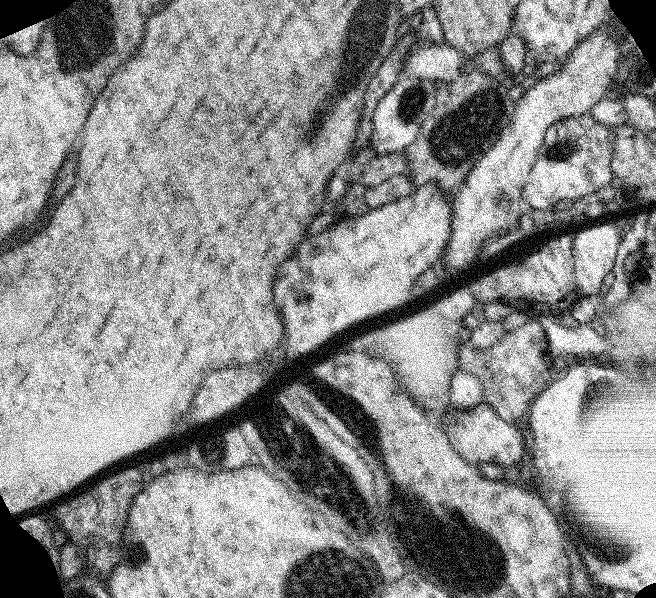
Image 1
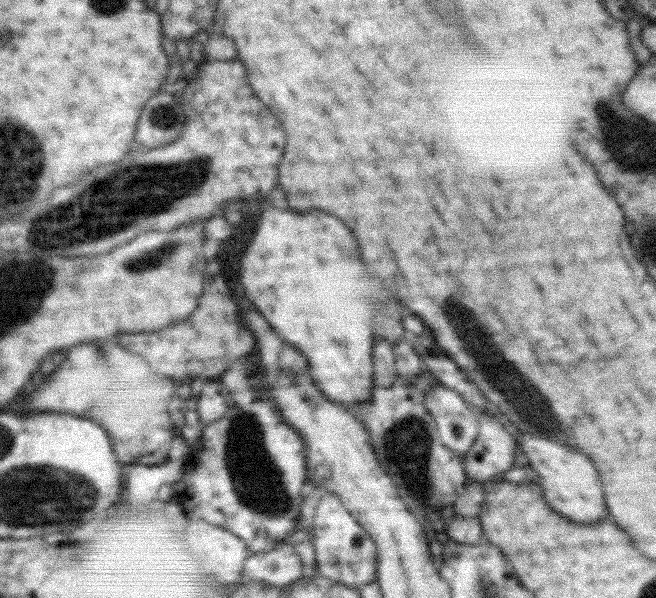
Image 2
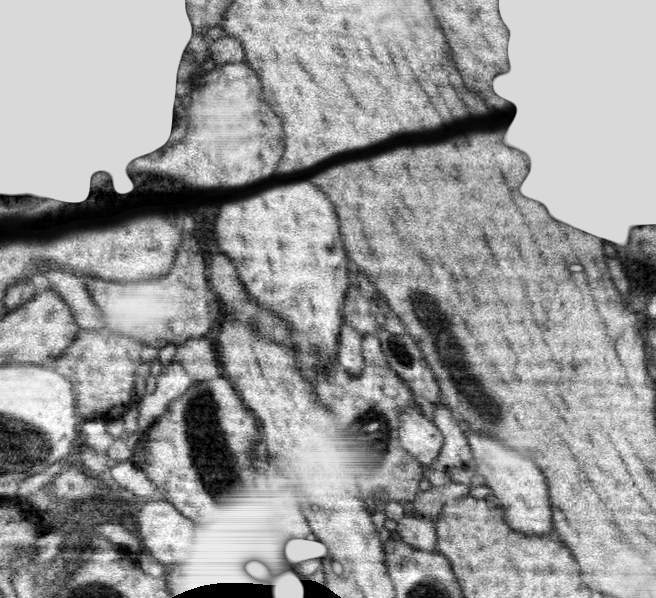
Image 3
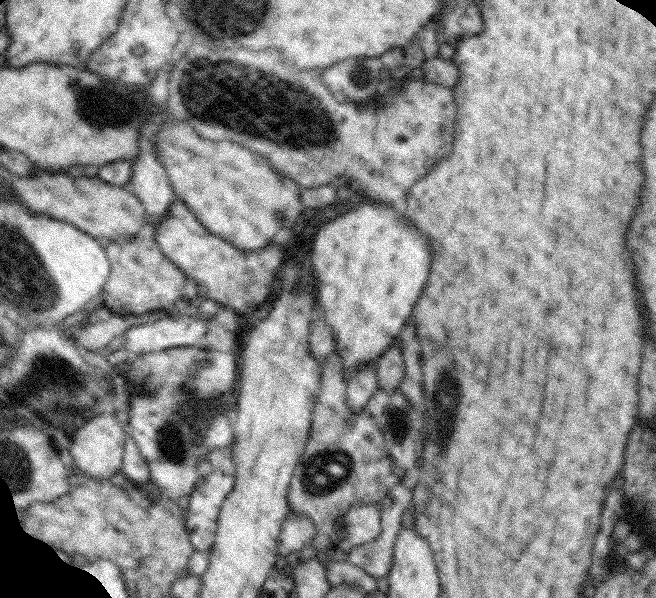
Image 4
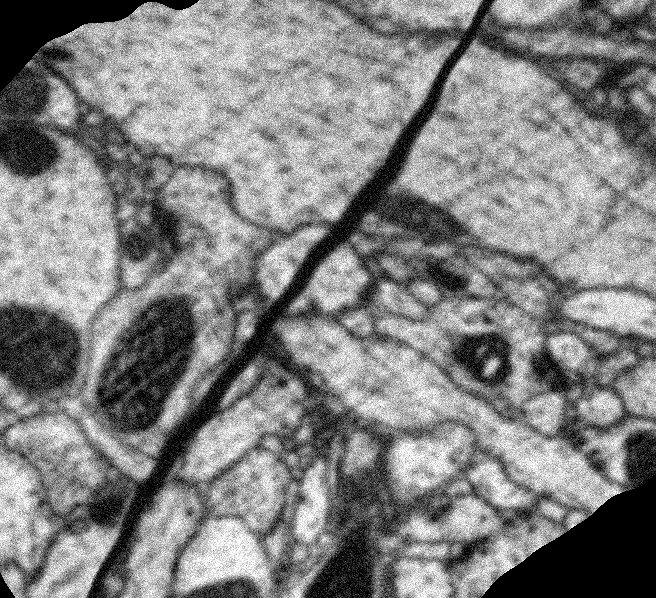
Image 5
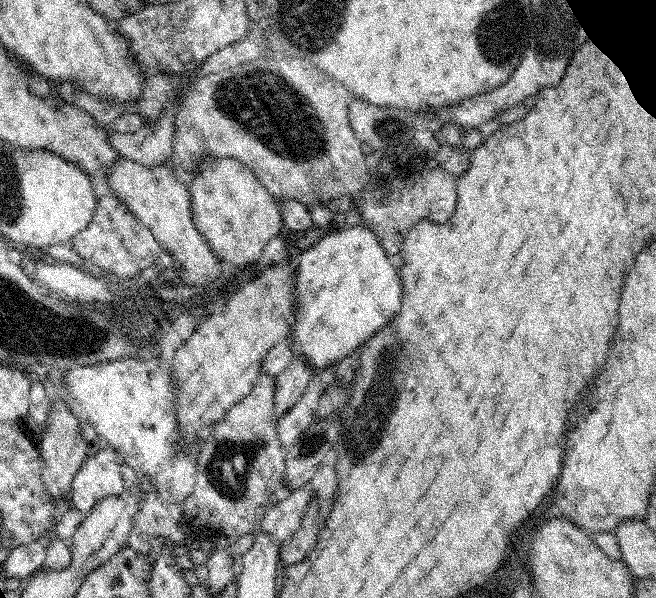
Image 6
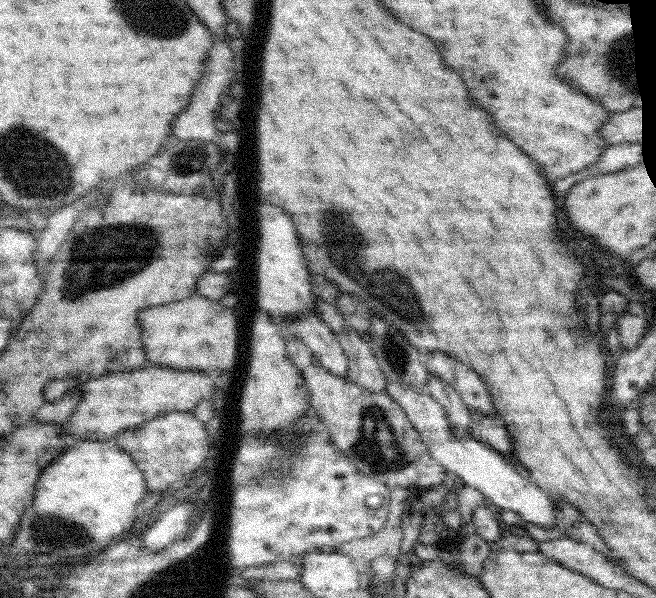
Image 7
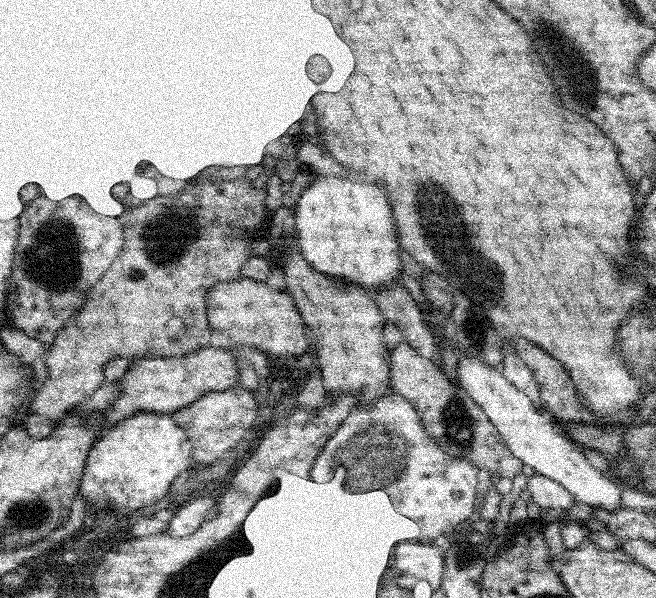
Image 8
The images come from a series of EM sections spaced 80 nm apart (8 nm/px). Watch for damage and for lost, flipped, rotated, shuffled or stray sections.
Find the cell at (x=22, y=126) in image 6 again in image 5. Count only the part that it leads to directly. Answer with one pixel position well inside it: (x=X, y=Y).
(x=171, y=516)

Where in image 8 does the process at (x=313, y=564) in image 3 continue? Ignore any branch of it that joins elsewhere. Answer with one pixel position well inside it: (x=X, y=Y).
(x=418, y=567)

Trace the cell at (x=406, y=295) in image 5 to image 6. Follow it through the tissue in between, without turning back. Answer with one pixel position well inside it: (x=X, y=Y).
(x=291, y=383)

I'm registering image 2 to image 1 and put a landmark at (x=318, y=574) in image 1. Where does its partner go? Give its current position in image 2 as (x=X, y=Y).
(x=24, y=165)

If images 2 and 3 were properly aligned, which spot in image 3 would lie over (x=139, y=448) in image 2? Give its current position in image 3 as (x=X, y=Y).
(x=101, y=405)

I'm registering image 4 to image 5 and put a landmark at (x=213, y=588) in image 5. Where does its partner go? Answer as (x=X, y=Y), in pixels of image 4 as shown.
(x=37, y=263)

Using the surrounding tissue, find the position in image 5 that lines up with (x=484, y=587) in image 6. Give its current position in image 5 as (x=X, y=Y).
(x=559, y=85)

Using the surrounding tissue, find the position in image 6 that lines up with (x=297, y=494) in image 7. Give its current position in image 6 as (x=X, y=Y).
(x=156, y=420)

